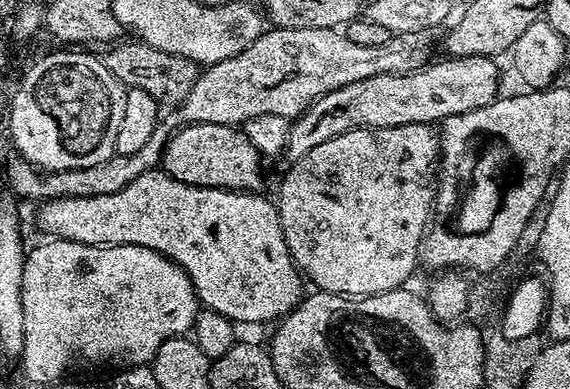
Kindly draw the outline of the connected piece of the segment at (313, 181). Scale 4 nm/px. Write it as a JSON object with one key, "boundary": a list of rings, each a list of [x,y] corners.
{"boundary":[[[406,124],[394,128],[381,130],[351,130],[342,136],[334,136],[334,140],[326,140],[326,144],[318,144],[318,148],[310,148],[306,156],[295,159],[292,167],[284,174],[280,182],[280,223],[282,232],[286,236],[286,248],[290,248],[290,256],[296,262],[296,269],[309,283],[313,282],[317,291],[325,294],[339,294],[349,300],[370,298],[375,294],[385,294],[391,290],[399,290],[404,282],[418,267],[420,248],[424,235],[429,229],[430,221],[434,214],[434,171],[438,166],[440,144],[438,134],[431,125]]]}

